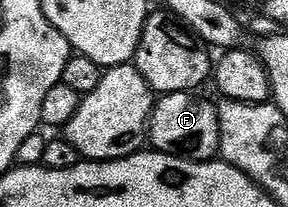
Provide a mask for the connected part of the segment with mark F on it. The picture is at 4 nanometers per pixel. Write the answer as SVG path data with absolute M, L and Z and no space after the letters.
M178 91L163 95L156 102L151 115L149 143L156 151L182 153L184 156L200 161L211 161L223 149L223 122L220 108L211 104L205 96L195 91Z

